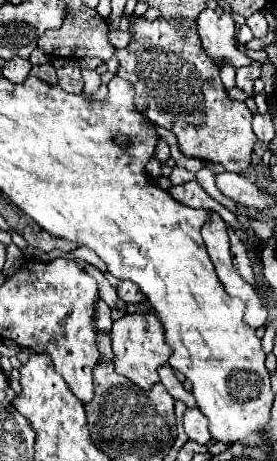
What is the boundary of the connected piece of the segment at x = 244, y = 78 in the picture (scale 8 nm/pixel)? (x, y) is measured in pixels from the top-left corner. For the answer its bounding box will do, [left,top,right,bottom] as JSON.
[235,64,261,98]

